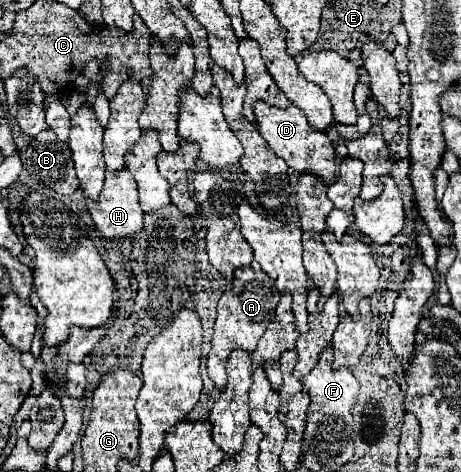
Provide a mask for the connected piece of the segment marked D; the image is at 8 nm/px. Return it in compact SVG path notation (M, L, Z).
M257 101L253 103L253 111L257 117L257 129L259 133L265 137L265 141L269 143L269 147L281 157L285 159L285 163L303 173L303 171L315 171L319 173L319 177L323 181L327 181L327 185L331 185L337 179L337 163L335 163L335 149L327 137L327 133L323 131L315 131L309 127L305 113L301 109L297 109L295 105L289 105L287 109L269 105L265 101Z

